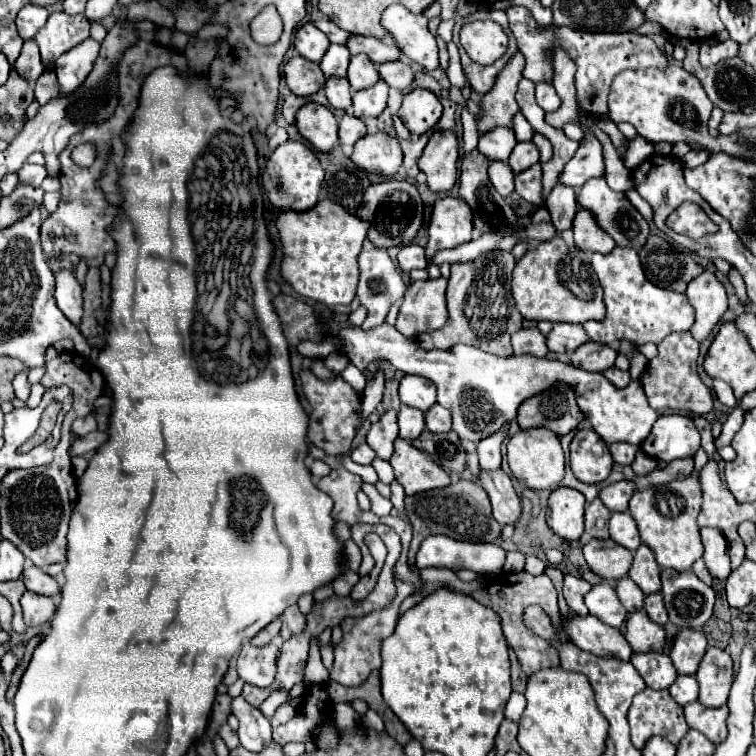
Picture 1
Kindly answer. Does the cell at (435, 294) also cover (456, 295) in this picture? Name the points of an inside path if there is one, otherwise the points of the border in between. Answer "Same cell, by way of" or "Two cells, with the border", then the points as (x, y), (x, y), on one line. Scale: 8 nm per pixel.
Two cells, with the border (417, 340), (421, 333), (436, 331), (447, 324), (449, 320), (449, 310), (447, 309), (446, 302), (448, 278)

